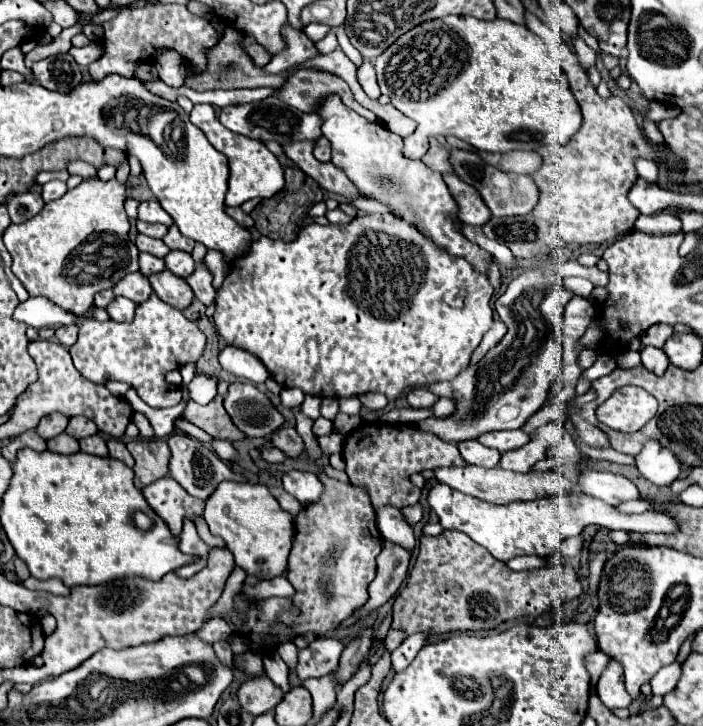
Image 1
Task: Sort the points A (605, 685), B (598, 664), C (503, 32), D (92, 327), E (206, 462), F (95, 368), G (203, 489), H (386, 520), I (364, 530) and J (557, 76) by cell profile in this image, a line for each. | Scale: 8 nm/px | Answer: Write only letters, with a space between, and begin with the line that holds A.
A
B
C J
D F
E G
H
I

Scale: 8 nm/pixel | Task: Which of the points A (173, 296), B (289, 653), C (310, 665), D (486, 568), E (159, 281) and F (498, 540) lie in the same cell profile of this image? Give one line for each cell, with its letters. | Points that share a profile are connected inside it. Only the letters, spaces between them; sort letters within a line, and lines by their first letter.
A E
B
C
D
F

